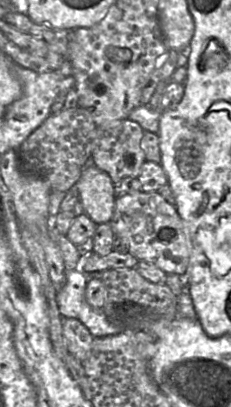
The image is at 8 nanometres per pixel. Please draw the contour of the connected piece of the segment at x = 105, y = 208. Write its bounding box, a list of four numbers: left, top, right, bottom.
[75,165,116,225]

